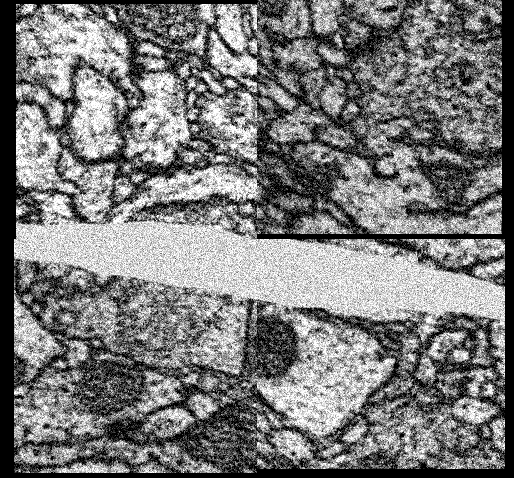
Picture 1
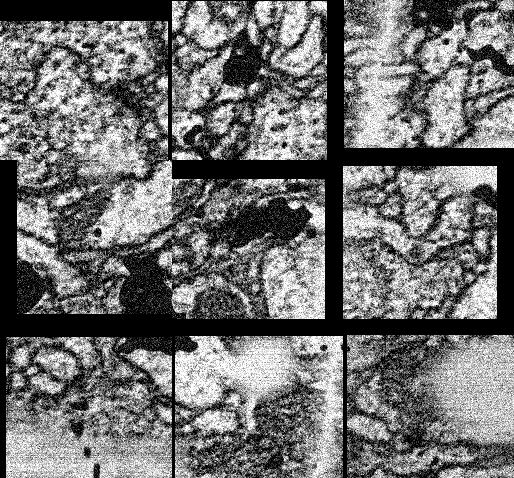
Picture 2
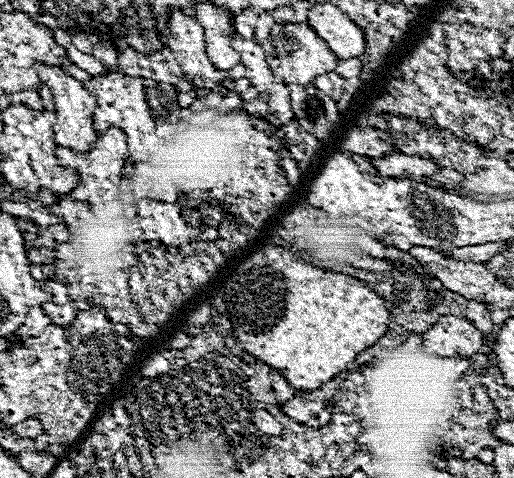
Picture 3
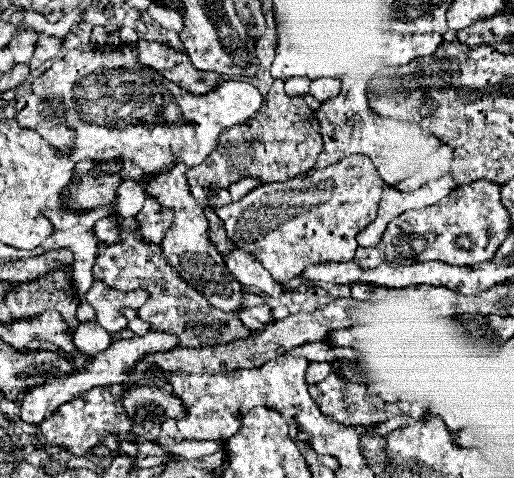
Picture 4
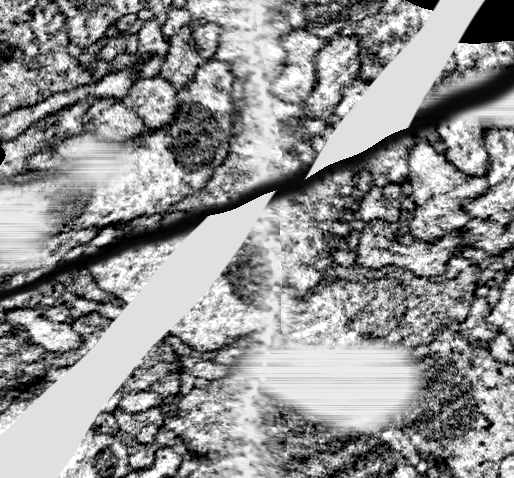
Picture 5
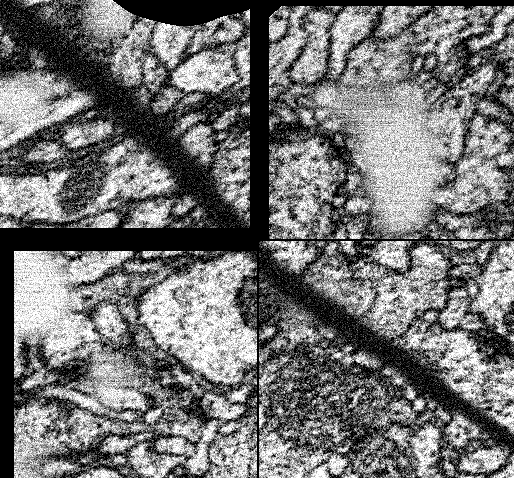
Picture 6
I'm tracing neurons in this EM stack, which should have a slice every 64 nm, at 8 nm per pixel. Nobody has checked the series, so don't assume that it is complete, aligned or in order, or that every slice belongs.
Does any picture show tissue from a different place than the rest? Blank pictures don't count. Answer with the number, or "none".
4

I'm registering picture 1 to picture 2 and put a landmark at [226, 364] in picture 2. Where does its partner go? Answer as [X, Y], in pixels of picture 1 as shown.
[284, 389]

